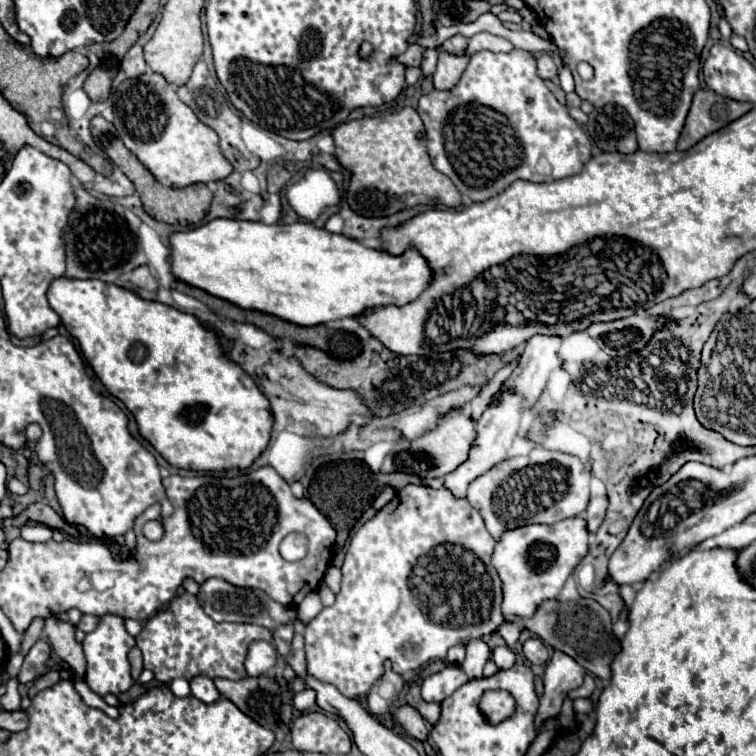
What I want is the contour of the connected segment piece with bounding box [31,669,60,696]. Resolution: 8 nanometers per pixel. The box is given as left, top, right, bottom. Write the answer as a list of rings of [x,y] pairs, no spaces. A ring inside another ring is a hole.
[[[55,669],[49,670],[46,674],[43,674],[41,678],[43,678],[43,682],[39,680],[35,686],[33,686],[33,690],[31,690],[31,696],[39,690],[39,688],[47,688],[47,686],[51,686],[51,684],[55,684],[57,680],[59,680],[59,671]]]

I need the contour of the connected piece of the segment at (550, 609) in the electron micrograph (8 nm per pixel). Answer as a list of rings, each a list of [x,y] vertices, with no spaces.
[[[579,598],[577,602],[567,602],[561,604],[557,600],[547,600],[539,606],[539,610],[535,612],[533,618],[513,618],[511,622],[505,622],[497,632],[482,637],[484,642],[490,640],[493,635],[499,635],[509,648],[513,648],[513,644],[519,638],[521,628],[529,628],[531,632],[535,632],[545,644],[553,646],[555,650],[561,650],[565,654],[569,654],[571,658],[575,658],[587,672],[599,676],[601,680],[609,680],[611,678],[611,660],[619,654],[621,642],[615,638],[613,640],[613,630],[611,630],[611,618],[609,612],[597,604],[593,598]]]

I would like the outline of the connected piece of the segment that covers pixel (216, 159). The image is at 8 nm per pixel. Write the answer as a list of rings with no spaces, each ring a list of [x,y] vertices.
[[[145,72],[139,78],[121,82],[111,96],[115,114],[113,126],[119,138],[163,186],[185,188],[197,182],[207,184],[227,178],[233,166],[219,148],[219,136],[179,100],[175,90],[173,84],[155,72]]]

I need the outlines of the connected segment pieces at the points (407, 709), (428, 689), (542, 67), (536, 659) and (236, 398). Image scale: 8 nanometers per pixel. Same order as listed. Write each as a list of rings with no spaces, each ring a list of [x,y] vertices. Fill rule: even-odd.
[[[409,704],[401,706],[395,714],[395,720],[399,720],[399,724],[403,724],[403,729],[407,730],[413,738],[417,740],[427,740],[427,728],[425,728],[425,720],[419,716],[419,712],[415,708],[411,708]]]
[[[447,666],[441,672],[427,676],[421,684],[421,696],[425,702],[443,702],[447,696],[451,696],[461,684],[465,684],[469,678],[463,672],[461,666]]]
[[[541,54],[537,58],[537,70],[539,70],[539,76],[541,78],[549,78],[553,80],[557,76],[557,64],[555,64],[555,58],[551,54]]]
[[[529,638],[525,640],[523,644],[523,654],[529,662],[533,664],[547,664],[549,660],[549,654],[547,654],[547,648],[543,646],[543,642],[539,638]]]
[[[57,278],[47,292],[49,304],[51,308],[61,316],[61,322],[65,324],[67,332],[77,338],[81,352],[85,356],[85,360],[91,364],[91,368],[95,370],[97,378],[103,382],[103,386],[107,388],[109,394],[117,396],[121,402],[125,402],[125,406],[133,412],[137,424],[139,424],[139,432],[145,440],[149,440],[155,450],[171,464],[177,468],[187,468],[187,470],[205,470],[205,472],[219,472],[219,470],[231,470],[231,468],[239,468],[239,470],[247,470],[259,456],[261,452],[267,448],[269,438],[271,438],[271,428],[273,428],[273,416],[271,416],[271,408],[269,408],[269,400],[263,396],[253,380],[245,373],[239,364],[235,364],[223,350],[221,340],[217,336],[215,330],[207,328],[199,318],[195,318],[193,314],[181,312],[173,306],[161,304],[161,302],[153,302],[153,300],[143,300],[139,294],[115,286],[115,284],[107,284],[103,280],[69,280],[69,278]]]

